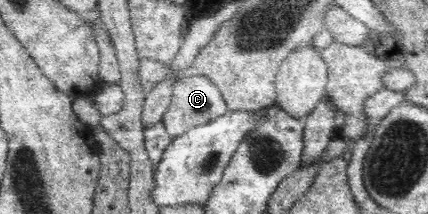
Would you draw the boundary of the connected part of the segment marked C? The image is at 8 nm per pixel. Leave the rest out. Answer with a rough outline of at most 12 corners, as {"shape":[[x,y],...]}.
{"shape":[[206,76],[173,84],[163,123],[172,137],[227,113]]}

